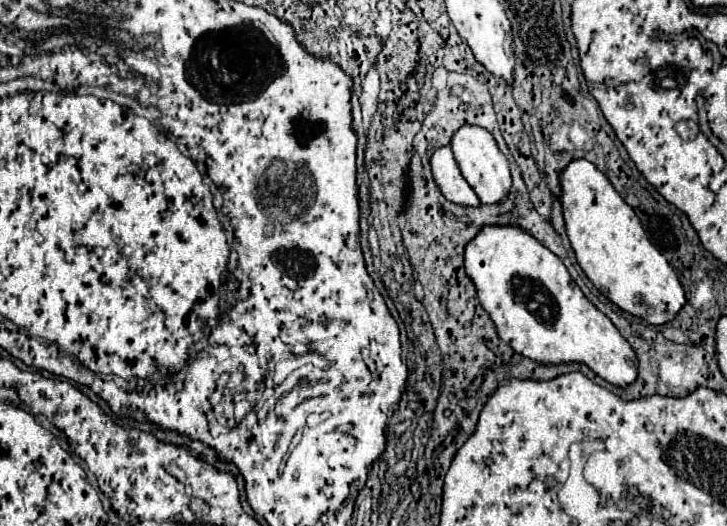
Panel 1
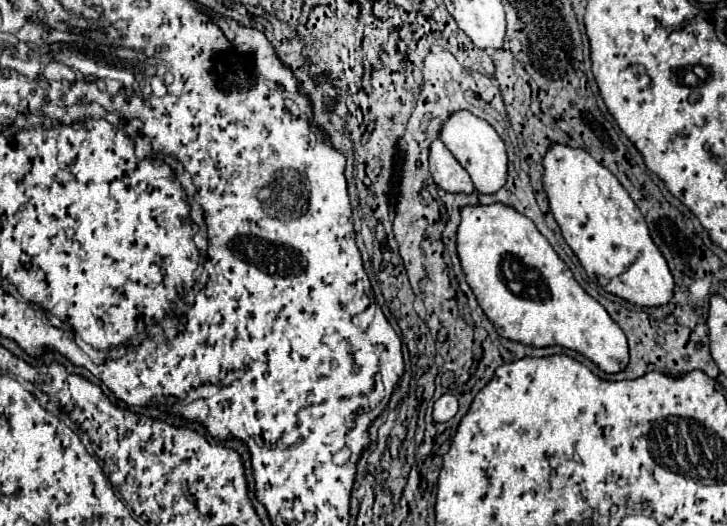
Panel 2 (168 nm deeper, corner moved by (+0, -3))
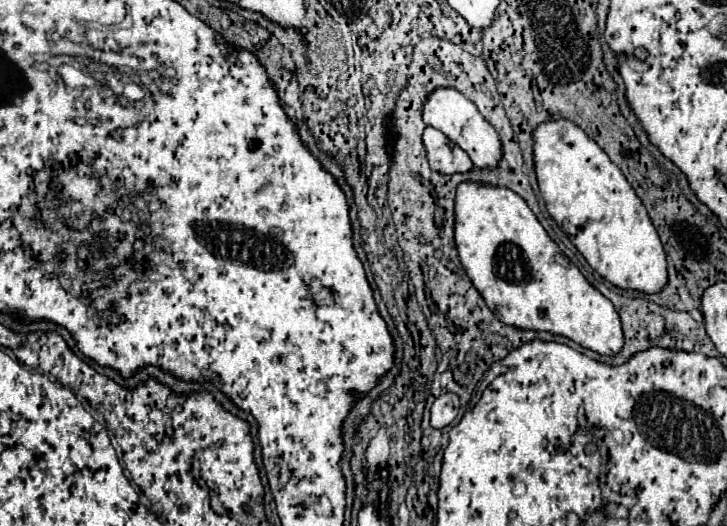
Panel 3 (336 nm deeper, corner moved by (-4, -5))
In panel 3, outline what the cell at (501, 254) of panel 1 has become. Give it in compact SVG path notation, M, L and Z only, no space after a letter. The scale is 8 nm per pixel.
M460 182L456 188L456 224L454 240L460 254L460 262L486 300L488 308L504 324L518 326L522 330L544 330L566 336L580 344L582 348L594 350L598 354L616 354L624 346L624 334L620 326L620 316L612 302L598 292L582 272L560 252L554 240L546 234L534 212L528 208L526 200L504 186L488 186L480 182Z

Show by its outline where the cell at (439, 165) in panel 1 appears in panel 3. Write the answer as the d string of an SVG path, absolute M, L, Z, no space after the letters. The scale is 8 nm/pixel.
M426 126L422 142L432 170L444 174L456 174L456 172L468 172L472 168L472 160L468 158L468 154L450 138L446 138L440 130Z

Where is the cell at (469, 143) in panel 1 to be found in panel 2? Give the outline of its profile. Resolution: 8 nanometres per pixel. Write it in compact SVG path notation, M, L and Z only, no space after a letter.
M466 110L452 114L452 118L448 118L448 122L444 122L444 126L440 130L440 140L454 154L454 158L462 164L462 168L470 174L474 188L480 194L494 194L508 180L508 158L506 158L504 142L496 134L496 130L482 118L466 112Z

